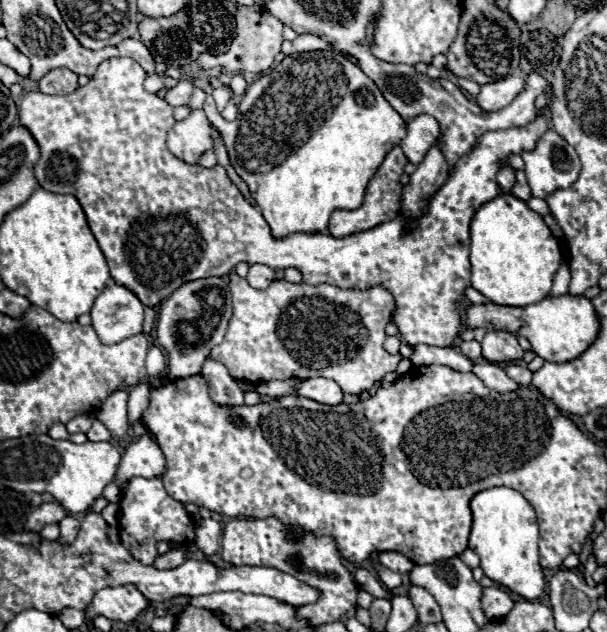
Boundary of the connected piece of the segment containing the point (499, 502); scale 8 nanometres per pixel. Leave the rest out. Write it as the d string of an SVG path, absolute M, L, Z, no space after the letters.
M488 488L472 498L474 524L470 532L470 548L480 556L480 568L484 574L506 586L514 594L526 600L536 600L546 586L546 578L540 566L538 554L538 522L530 502L512 488Z

